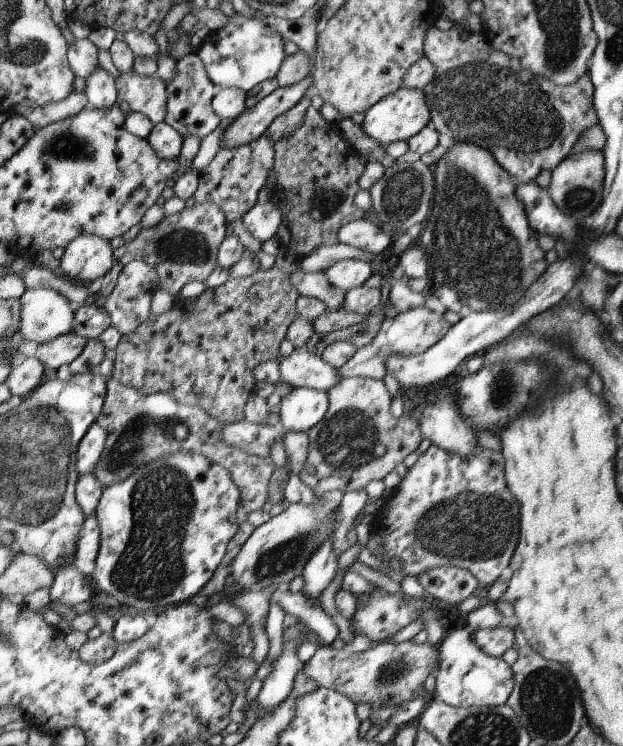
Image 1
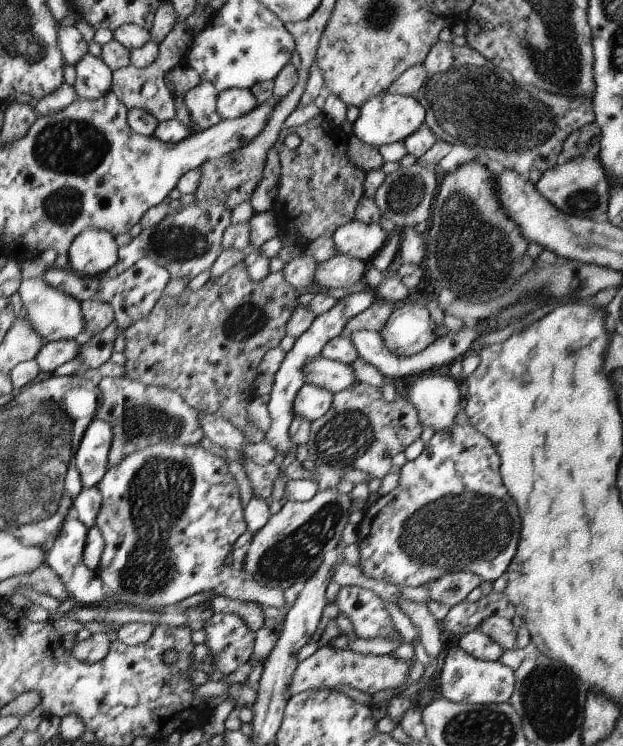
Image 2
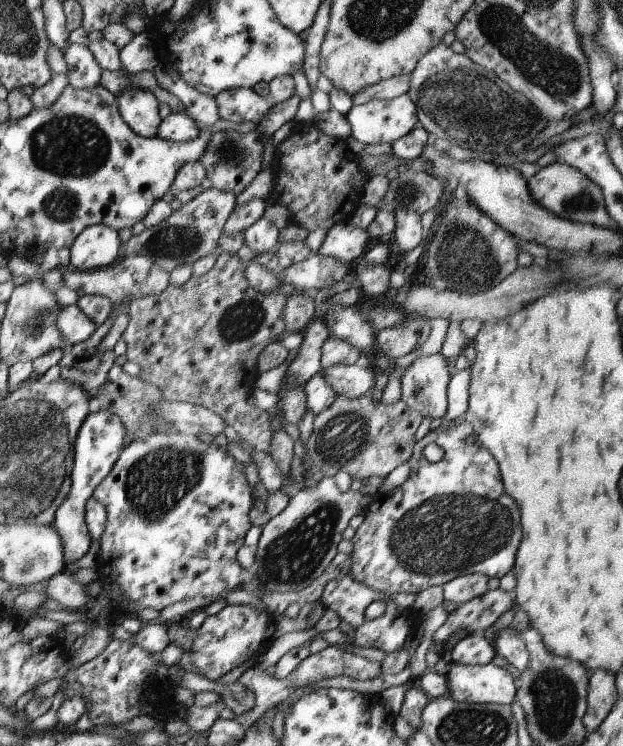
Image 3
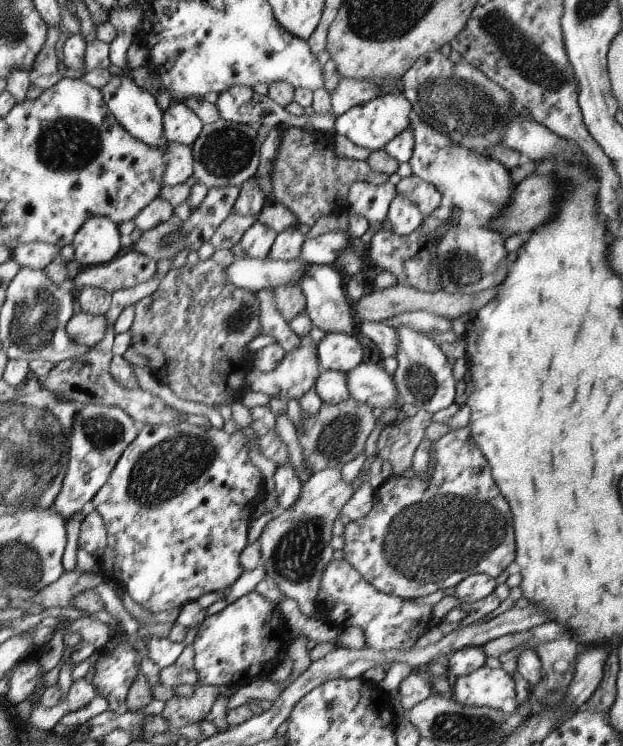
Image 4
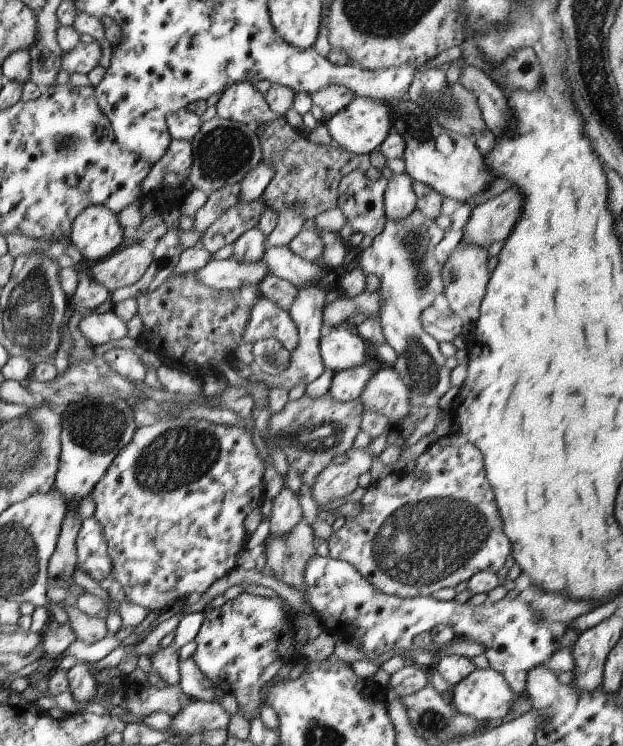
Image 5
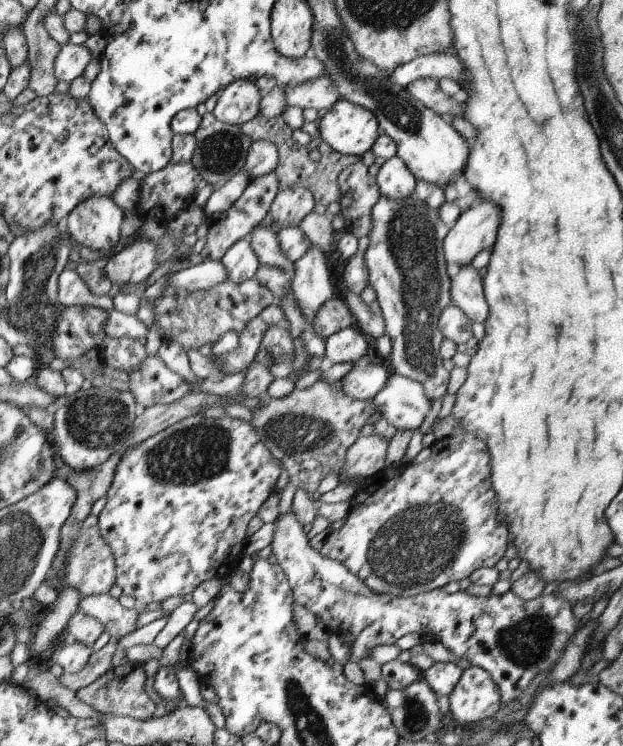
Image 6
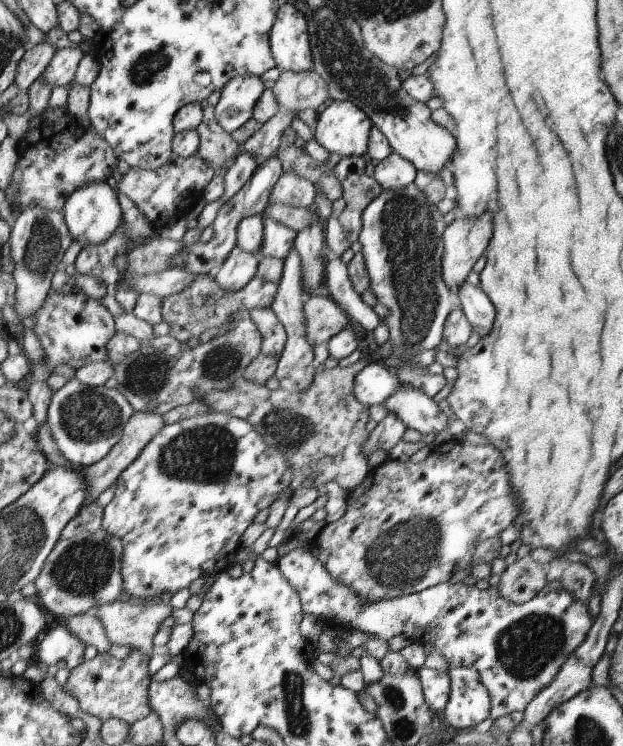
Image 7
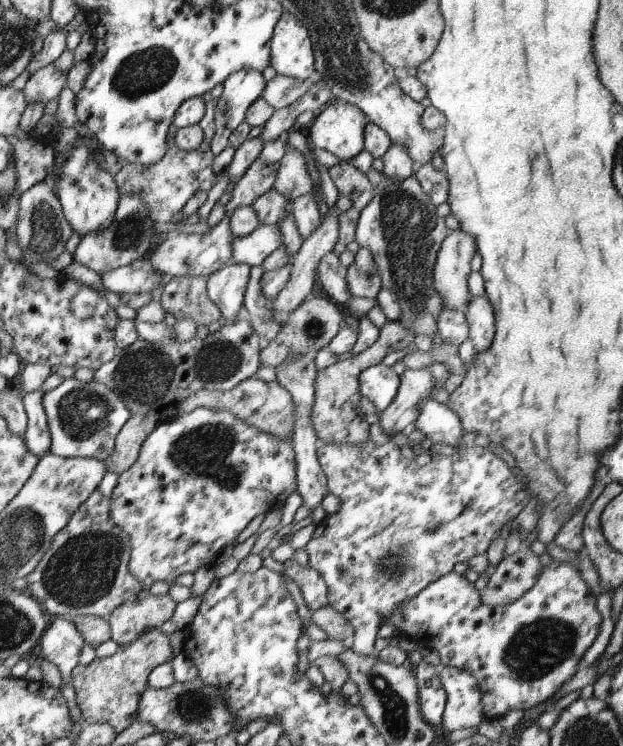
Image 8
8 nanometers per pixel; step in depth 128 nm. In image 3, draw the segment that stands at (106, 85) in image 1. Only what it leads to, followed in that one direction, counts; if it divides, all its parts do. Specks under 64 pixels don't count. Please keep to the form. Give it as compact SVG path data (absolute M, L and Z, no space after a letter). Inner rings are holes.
M71 43L63 53L63 58L67 64L65 75L71 88L83 89L98 85L102 71L87 47Z

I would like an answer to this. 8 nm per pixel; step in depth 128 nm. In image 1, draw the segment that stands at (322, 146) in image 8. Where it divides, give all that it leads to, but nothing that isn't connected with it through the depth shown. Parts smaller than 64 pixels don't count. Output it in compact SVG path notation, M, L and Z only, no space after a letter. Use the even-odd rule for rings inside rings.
M399 87L395 92L386 94L379 99L379 102L372 104L369 110L365 110L360 128L363 130L363 134L367 134L369 138L373 138L385 147L389 143L406 141L411 138L429 120L429 110L427 110L422 90Z

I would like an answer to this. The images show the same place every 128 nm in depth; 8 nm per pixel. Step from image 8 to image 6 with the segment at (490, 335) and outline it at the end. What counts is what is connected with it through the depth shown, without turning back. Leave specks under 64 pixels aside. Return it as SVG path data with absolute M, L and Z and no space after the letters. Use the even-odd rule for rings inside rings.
M471 264L461 266L449 282L450 304L456 305L472 322L484 322L489 314L482 279Z

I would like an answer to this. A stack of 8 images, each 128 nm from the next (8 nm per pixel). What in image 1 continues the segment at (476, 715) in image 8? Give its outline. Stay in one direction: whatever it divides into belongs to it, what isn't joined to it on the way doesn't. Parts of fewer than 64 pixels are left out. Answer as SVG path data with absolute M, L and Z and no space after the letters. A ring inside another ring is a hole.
M454 626L438 646L438 663L435 670L435 690L433 698L454 707L494 707L505 705L512 690L511 667L501 657L483 654L475 646L468 626Z

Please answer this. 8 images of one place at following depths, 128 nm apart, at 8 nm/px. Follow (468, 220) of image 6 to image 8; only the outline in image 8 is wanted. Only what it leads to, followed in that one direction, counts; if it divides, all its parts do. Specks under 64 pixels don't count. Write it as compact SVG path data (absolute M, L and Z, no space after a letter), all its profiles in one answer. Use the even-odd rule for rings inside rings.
M460 228L457 231L451 231L450 234L440 243L440 248L436 254L434 266L432 267L432 288L440 299L443 309L449 311L465 310L470 295L467 290L467 279L470 274L469 262L475 251L475 242L464 234Z

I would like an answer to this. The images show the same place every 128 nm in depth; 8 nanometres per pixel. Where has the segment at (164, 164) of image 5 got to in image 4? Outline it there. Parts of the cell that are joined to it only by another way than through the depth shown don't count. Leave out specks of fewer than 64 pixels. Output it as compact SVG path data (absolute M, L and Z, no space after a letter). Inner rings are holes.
M167 142L164 150L166 166L160 179L160 186L171 187L181 184L192 176L192 153L190 146Z

